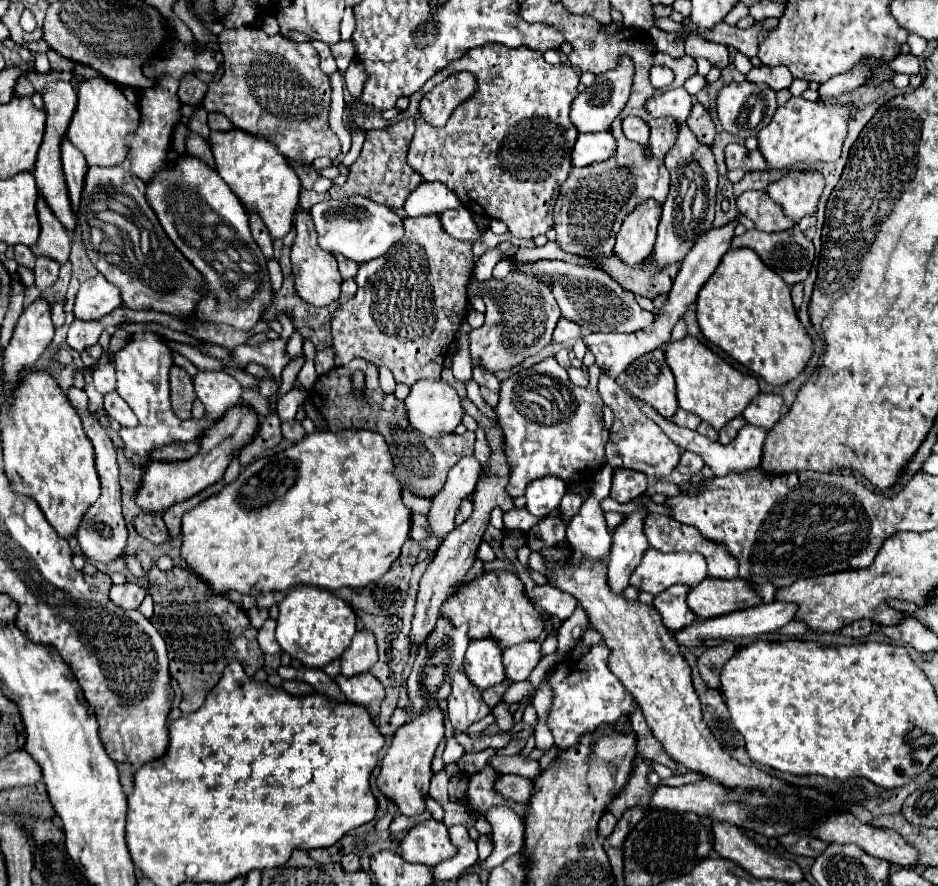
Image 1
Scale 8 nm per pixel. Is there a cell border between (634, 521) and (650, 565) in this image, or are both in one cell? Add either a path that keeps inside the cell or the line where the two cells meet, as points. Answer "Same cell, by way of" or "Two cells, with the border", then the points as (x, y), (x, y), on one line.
Two cells, with the border (630, 585), (632, 573), (641, 563), (645, 552), (650, 547)

